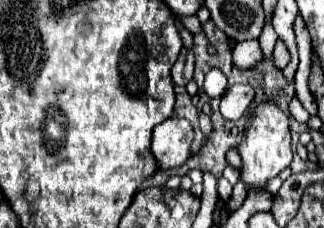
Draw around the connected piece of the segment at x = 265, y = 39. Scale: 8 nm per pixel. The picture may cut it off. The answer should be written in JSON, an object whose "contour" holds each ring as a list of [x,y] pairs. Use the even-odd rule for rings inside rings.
{"contour":[[[270,18],[266,21],[262,33],[258,39],[264,58],[269,58],[272,55],[277,39],[278,36],[272,27]]]}

